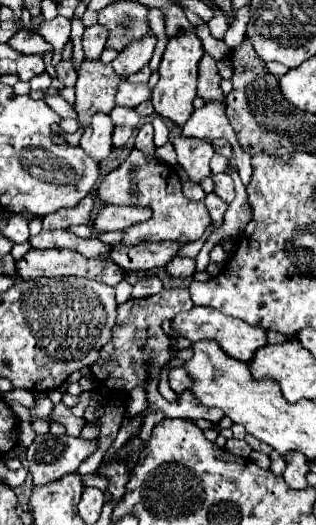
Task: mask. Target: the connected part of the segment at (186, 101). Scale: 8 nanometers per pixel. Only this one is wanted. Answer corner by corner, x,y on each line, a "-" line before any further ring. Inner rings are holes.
196,27
188,29
188,31
180,31
178,35
170,37
164,57
160,61
160,69
158,69
158,83
152,91
152,105
156,109
158,115
172,119
174,123
182,125
184,121
188,121
192,109
192,101
196,97
196,81
198,81
198,63
200,57
204,55
204,47
200,37
196,35

